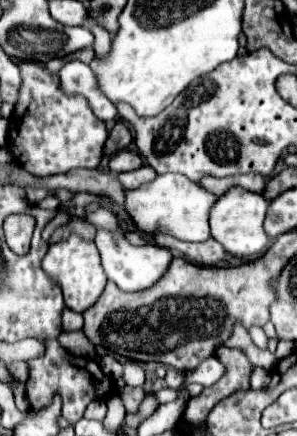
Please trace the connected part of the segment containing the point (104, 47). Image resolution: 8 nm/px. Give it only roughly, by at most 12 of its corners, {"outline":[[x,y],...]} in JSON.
{"outline":[[90,26],[96,42],[95,56],[108,54],[112,46],[110,34],[100,26]]}

